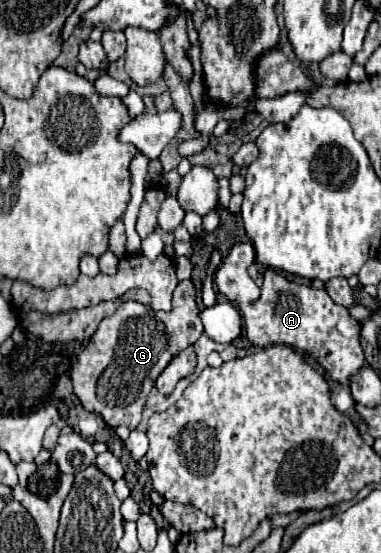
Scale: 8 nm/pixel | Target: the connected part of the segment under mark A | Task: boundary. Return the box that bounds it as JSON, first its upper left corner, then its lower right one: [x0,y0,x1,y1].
[215,242,365,384]

